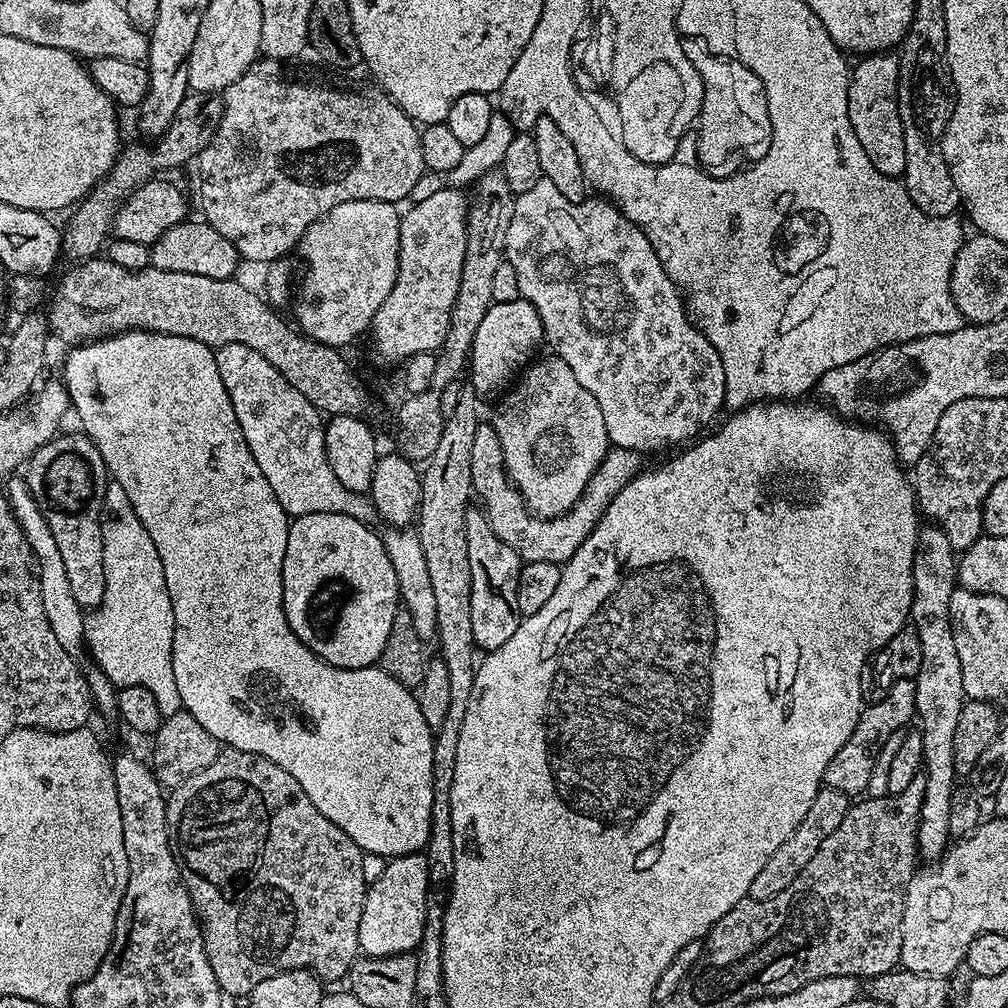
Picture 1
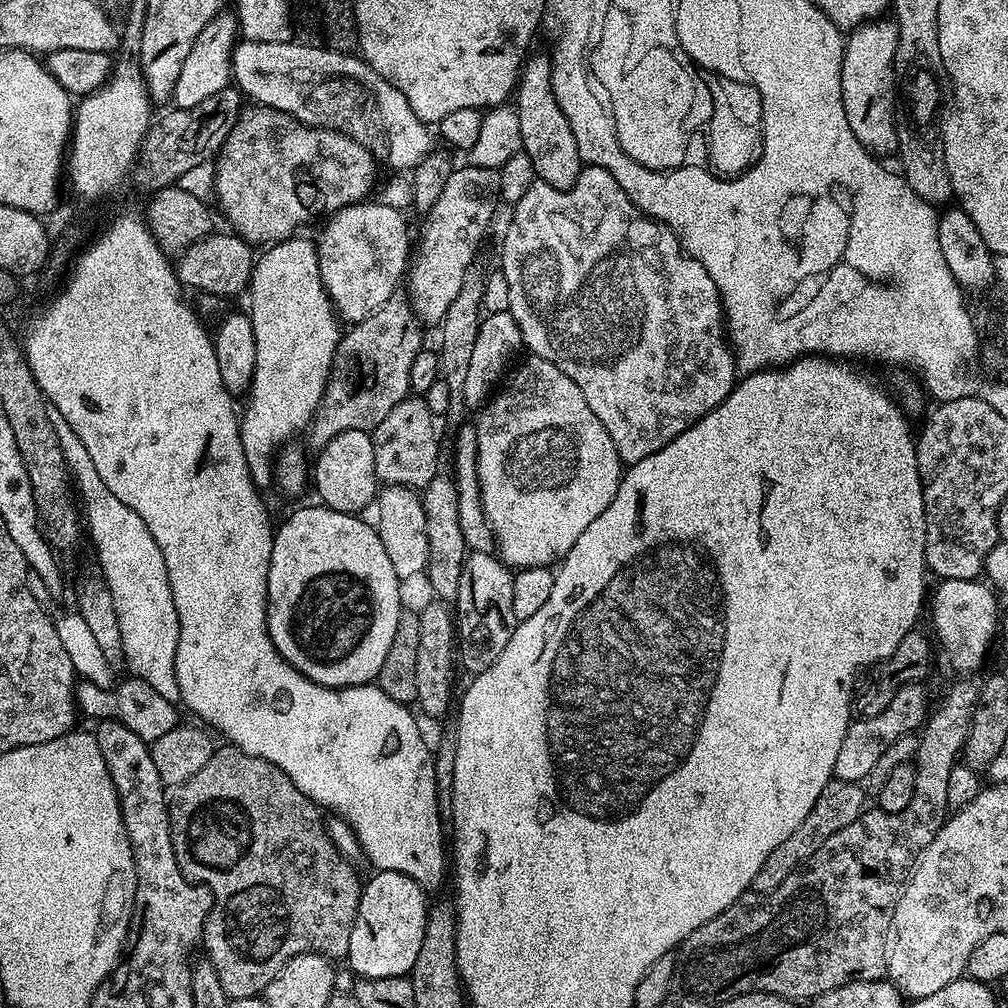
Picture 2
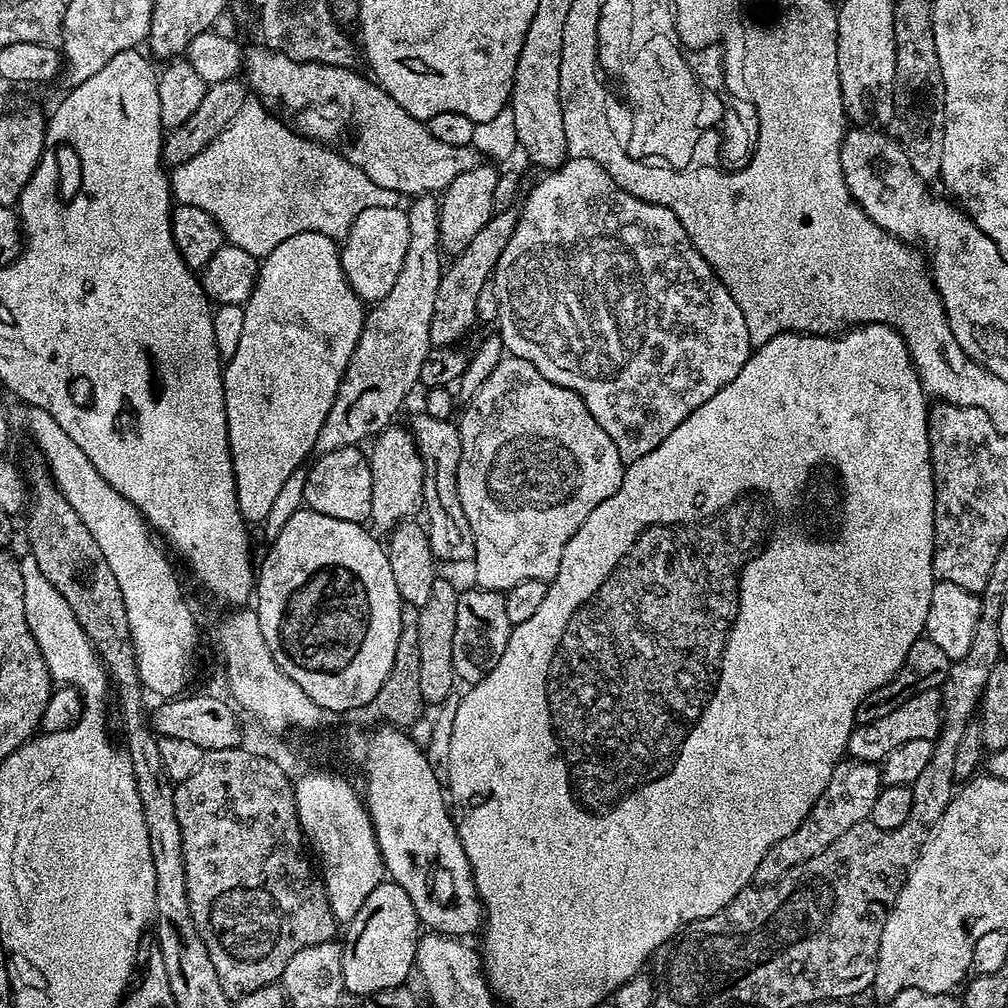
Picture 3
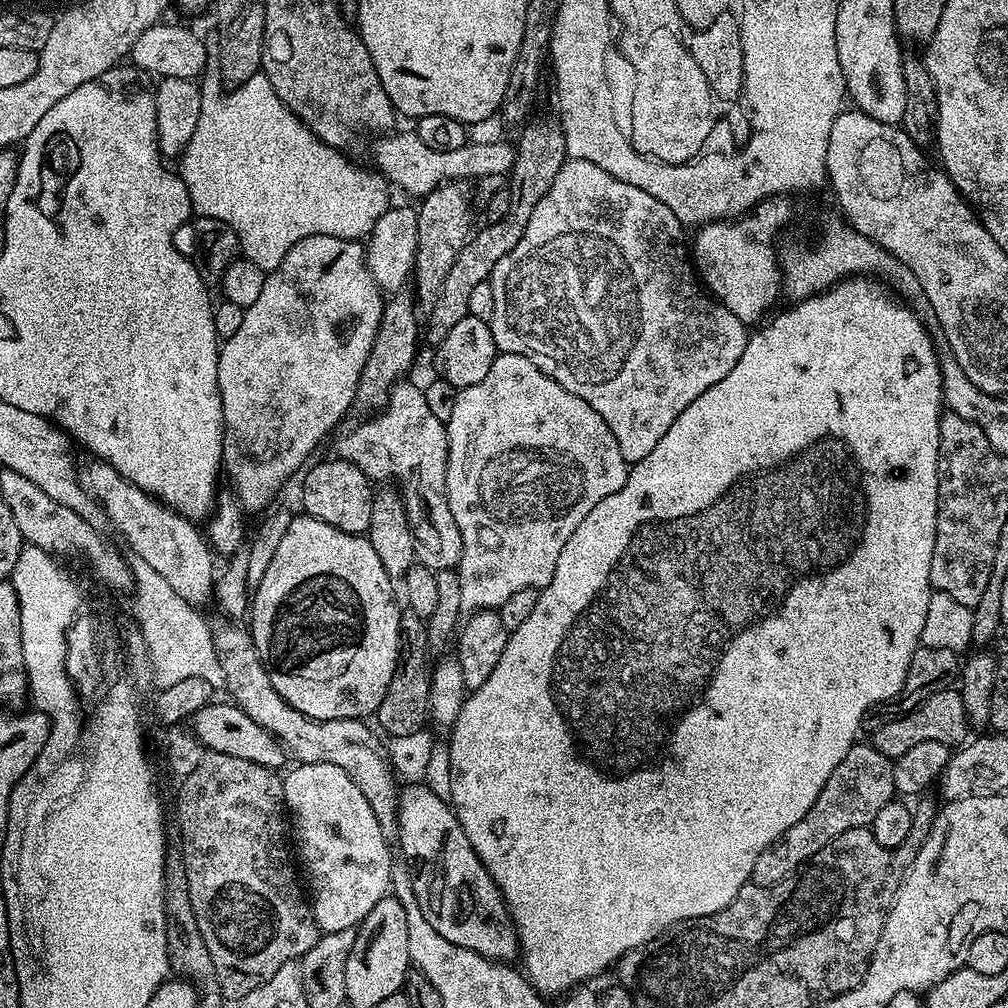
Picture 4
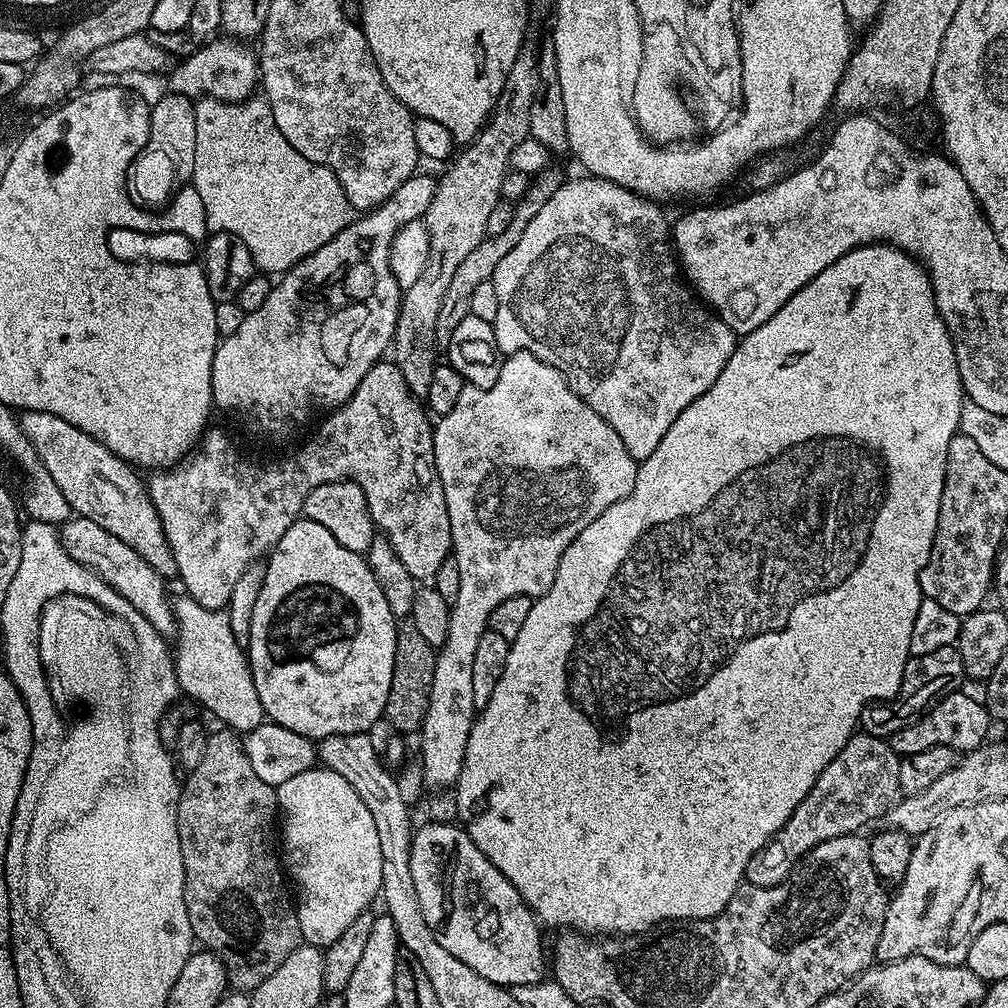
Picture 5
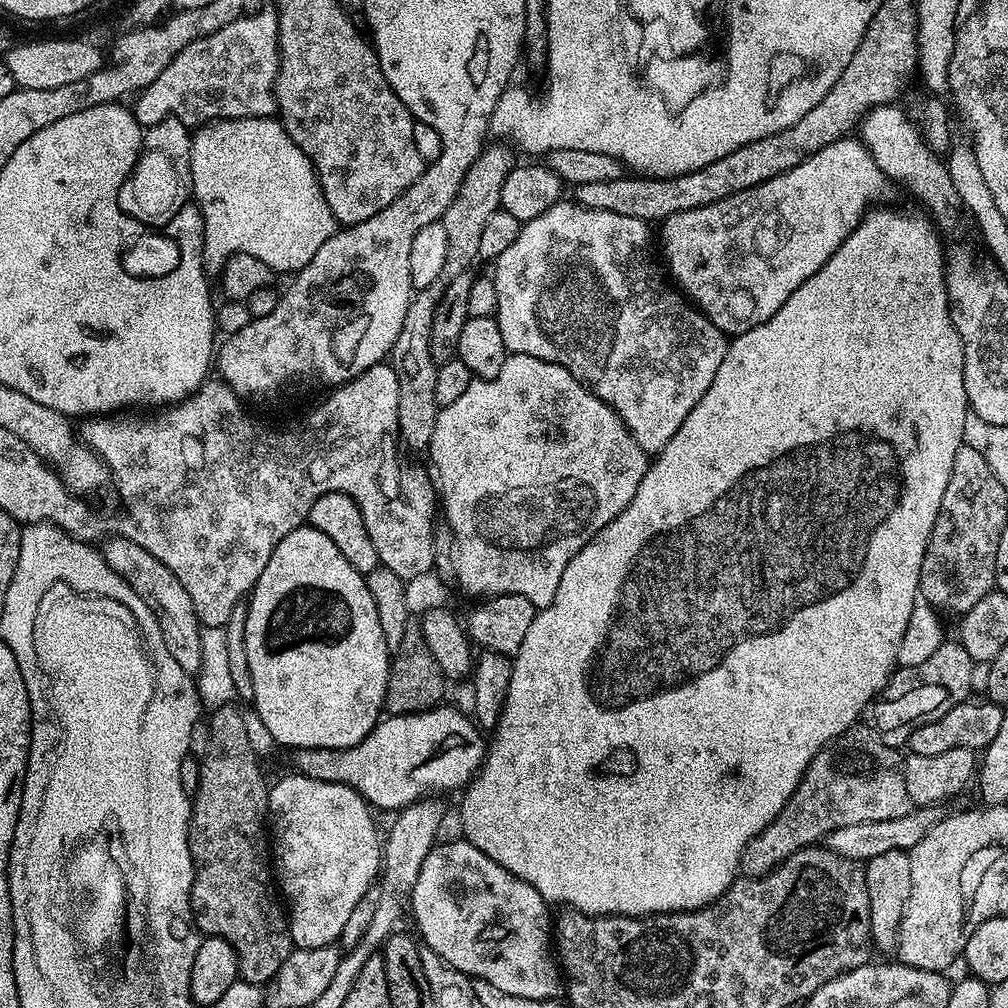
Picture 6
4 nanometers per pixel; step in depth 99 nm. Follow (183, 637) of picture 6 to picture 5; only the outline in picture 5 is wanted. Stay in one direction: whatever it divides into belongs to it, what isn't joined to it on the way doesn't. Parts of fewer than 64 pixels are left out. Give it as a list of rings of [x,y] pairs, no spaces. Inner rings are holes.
[[[77,515],[65,520],[59,533],[66,554],[70,554],[74,562],[98,574],[98,578],[102,578],[102,582],[106,582],[113,593],[116,591],[137,612],[140,620],[150,622],[152,632],[157,637],[176,636],[176,617],[172,615],[173,601],[170,596],[168,600],[165,577],[160,576],[158,570],[154,570],[154,566],[150,566],[150,562],[146,562],[146,558],[138,554],[138,550],[126,546],[122,538],[114,538],[110,530],[102,530],[98,522],[90,522],[90,518]]]

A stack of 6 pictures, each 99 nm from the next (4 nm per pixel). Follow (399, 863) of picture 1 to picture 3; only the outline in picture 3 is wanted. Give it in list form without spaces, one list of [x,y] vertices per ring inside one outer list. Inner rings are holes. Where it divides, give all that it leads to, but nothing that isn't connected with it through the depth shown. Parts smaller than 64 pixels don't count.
[[[385,882],[374,886],[370,898],[362,902],[362,910],[347,921],[348,933],[342,939],[342,974],[344,991],[357,998],[372,996],[378,990],[398,988],[416,968],[416,947],[422,935],[422,925],[410,902],[410,894],[402,886]]]

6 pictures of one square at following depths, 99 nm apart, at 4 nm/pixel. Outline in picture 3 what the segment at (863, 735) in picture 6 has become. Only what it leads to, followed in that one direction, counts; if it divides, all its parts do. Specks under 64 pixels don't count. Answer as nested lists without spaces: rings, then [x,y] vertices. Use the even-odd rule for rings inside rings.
[[[851,758],[841,760],[834,774],[830,774],[826,790],[822,790],[818,802],[814,802],[810,814],[806,814],[798,830],[786,834],[782,842],[774,842],[766,858],[758,862],[758,870],[754,870],[752,884],[758,888],[776,884],[787,872],[794,870],[794,866],[802,866],[802,862],[810,862],[814,854],[822,854],[822,850],[826,850],[826,846],[830,846],[834,838],[842,838],[842,834],[846,834],[850,826],[858,826],[869,819],[874,810],[874,802],[878,802],[881,787],[880,769],[877,765]]]

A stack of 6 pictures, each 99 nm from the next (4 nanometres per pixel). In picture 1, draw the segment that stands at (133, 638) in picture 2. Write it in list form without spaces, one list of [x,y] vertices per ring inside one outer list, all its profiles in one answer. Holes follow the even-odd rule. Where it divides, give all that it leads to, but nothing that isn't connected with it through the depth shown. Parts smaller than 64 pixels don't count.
[[[115,482],[109,483],[106,490],[106,515],[102,523],[102,558],[106,570],[106,594],[102,602],[87,617],[84,639],[91,659],[100,665],[113,684],[120,688],[142,686],[154,694],[160,707],[161,717],[181,711],[182,705],[178,694],[178,682],[174,678],[172,647],[174,646],[174,610],[170,606],[170,594],[166,590],[166,574],[162,574],[162,558],[154,550],[154,541],[146,534],[146,526],[134,514],[126,490]]]

